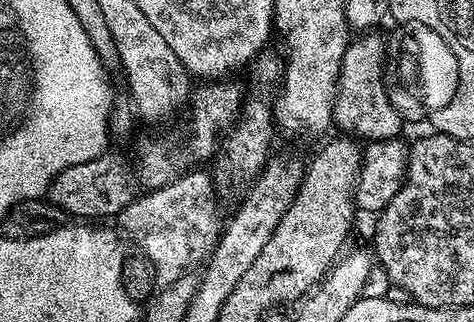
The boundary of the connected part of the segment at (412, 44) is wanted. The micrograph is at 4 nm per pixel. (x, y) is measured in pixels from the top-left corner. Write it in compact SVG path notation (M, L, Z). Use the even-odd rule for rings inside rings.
M411 21L400 26L397 38L391 41L391 48L387 57L391 62L391 69L398 73L407 84L413 85L417 81L417 76L421 73L421 78L417 81L417 101L426 111L432 111L443 107L449 102L457 90L457 60L455 54L451 52L451 47L443 43L443 35L431 27L427 27L418 21ZM441 69L446 69L445 78L436 81Z

